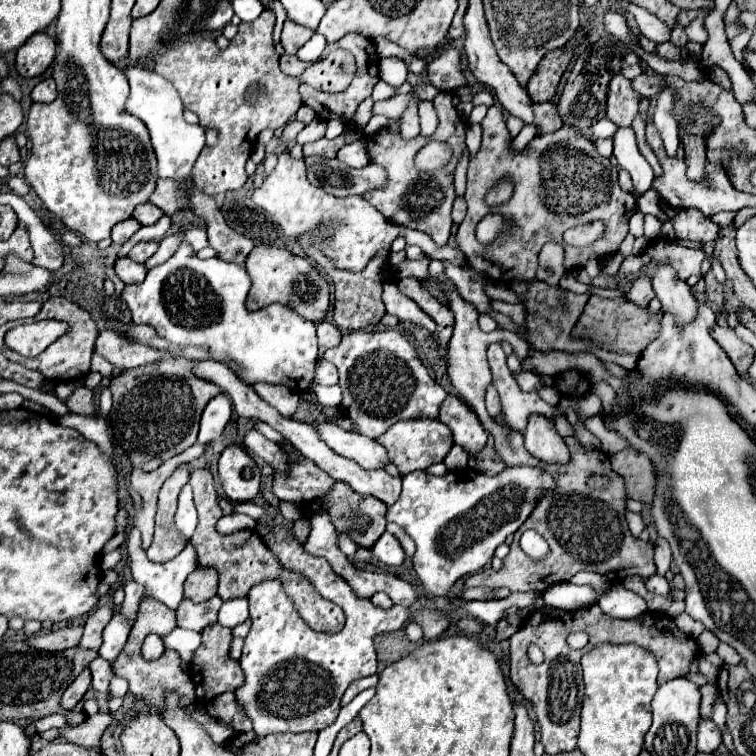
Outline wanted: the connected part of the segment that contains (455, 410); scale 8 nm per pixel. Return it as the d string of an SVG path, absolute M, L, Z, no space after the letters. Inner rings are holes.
M446 396L446 400L442 402L438 420L452 430L454 442L464 446L470 452L470 456L484 448L488 434L482 428L482 422L478 420L478 416L474 416L472 408L466 406L460 398Z

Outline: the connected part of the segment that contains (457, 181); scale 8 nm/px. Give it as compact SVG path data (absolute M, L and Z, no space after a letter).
M466 149L456 166L454 173L454 186L456 196L463 197L466 192L466 173L469 165L469 153Z

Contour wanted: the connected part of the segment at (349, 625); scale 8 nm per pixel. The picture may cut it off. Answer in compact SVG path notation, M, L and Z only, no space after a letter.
M270 526L274 534L262 538L268 548L278 556L284 568L304 574L322 598L344 608L346 626L338 634L316 632L298 616L292 600L284 594L280 580L256 584L248 594L252 628L244 640L240 658L246 682L236 690L236 698L246 708L256 736L308 730L318 732L336 720L346 688L362 676L376 674L378 660L374 636L400 630L408 622L410 610L406 606L384 610L374 606L368 598L356 596L346 580L330 568L326 558L310 556L284 526Z

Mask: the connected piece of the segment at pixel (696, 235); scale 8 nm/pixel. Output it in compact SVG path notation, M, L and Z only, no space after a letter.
M680 210L678 216L672 220L676 228L676 238L690 238L700 242L714 242L718 238L718 224L714 224L708 216L700 210Z

